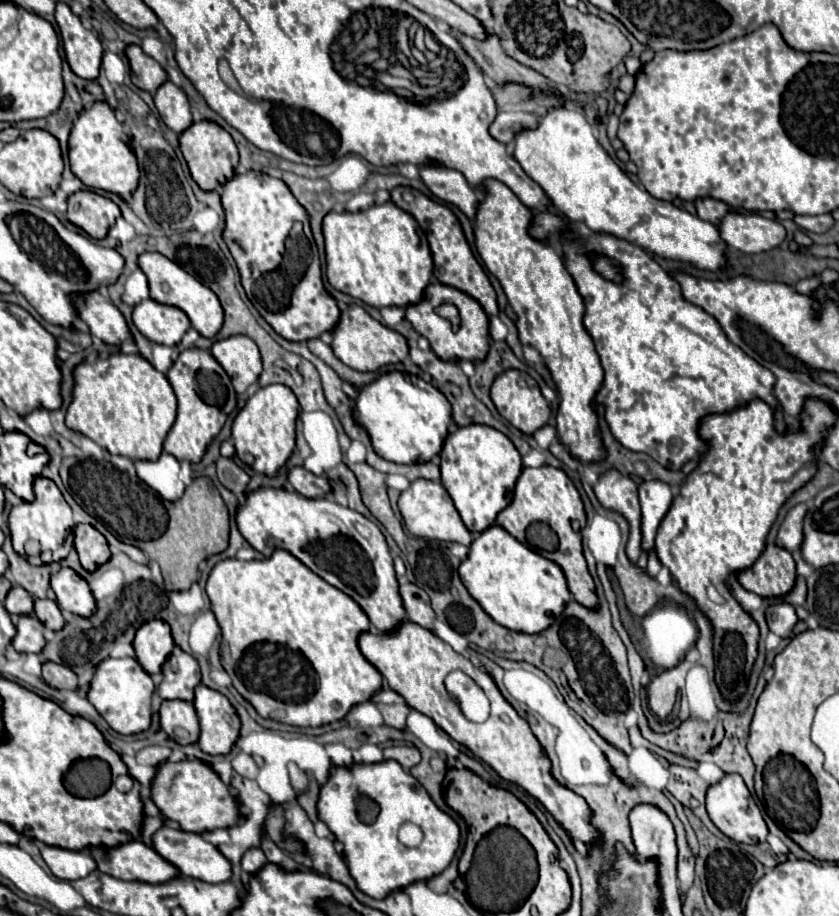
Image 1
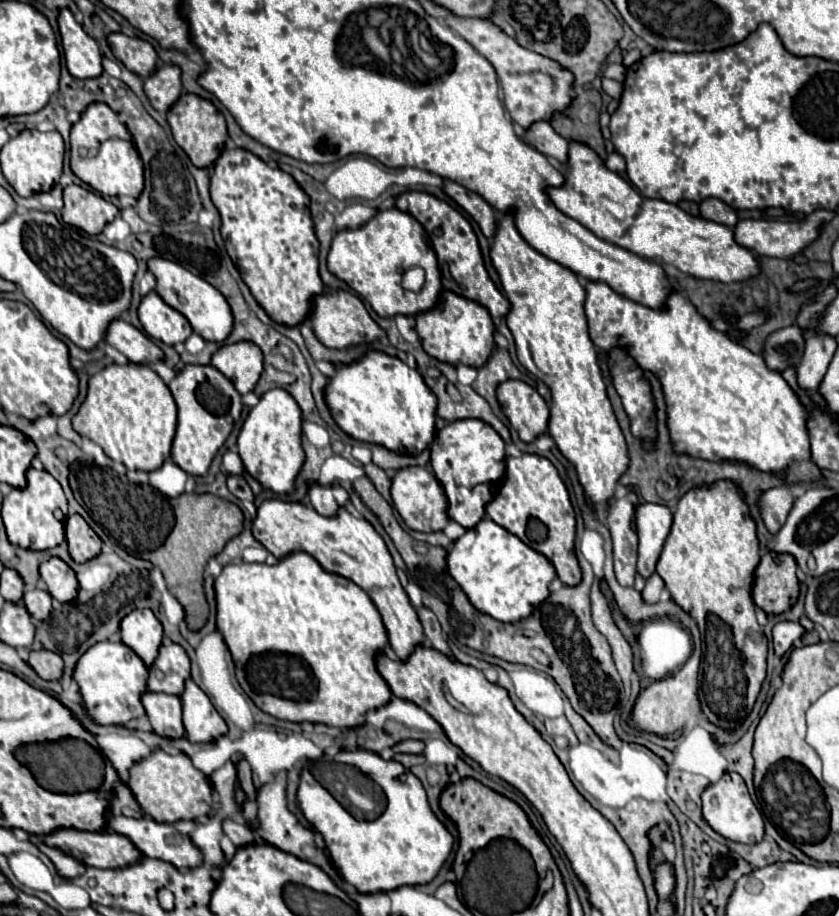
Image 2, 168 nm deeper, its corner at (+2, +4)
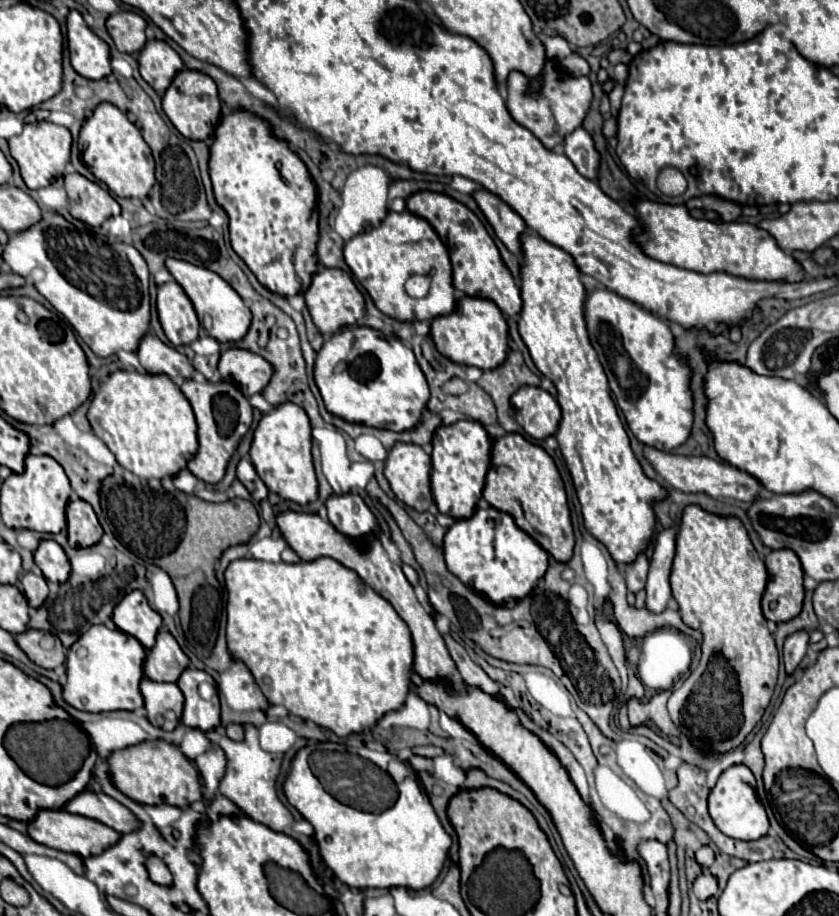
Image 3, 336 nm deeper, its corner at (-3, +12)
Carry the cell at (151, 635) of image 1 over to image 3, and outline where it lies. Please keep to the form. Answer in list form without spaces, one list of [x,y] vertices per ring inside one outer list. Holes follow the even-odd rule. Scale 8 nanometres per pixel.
[[[139,590],[123,596],[111,618],[121,632],[135,636],[147,650],[155,644],[157,630],[163,624],[161,616],[149,608],[147,598]]]

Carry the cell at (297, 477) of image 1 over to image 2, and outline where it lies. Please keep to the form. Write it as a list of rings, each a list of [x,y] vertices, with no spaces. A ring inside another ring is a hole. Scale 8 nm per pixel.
[[[308,482],[308,498],[318,514],[334,516],[336,510],[348,502],[348,492],[342,486],[320,486]]]

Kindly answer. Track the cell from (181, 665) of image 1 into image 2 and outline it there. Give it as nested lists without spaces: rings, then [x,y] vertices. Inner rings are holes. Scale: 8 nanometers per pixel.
[[[164,638],[158,658],[148,668],[148,690],[180,696],[184,692],[184,682],[190,678],[190,658],[180,644]]]

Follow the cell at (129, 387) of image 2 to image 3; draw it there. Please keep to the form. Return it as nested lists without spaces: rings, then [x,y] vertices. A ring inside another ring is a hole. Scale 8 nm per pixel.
[[[113,372],[91,400],[87,418],[93,432],[107,444],[117,462],[143,480],[173,478],[199,448],[191,404],[179,386],[163,374]]]

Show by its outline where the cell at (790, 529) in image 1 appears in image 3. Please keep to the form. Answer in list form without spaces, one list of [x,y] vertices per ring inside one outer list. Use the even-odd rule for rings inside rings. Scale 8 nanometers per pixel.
[[[651,446],[643,448],[643,454],[647,458],[647,462],[651,462],[651,466],[655,468],[655,472],[667,480],[669,486],[681,490],[681,492],[705,492],[711,498],[735,498],[741,502],[753,502],[759,496],[759,482],[749,476],[747,472],[741,472],[725,462],[717,462],[705,456],[679,456],[679,454],[671,454],[671,452],[663,452]]]

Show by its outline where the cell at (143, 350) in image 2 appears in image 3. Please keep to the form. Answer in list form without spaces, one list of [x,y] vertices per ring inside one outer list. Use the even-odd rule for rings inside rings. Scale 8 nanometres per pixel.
[[[151,332],[145,334],[145,338],[137,350],[137,356],[149,374],[167,374],[169,378],[185,378],[185,380],[189,380],[197,374],[197,370],[187,360],[187,356],[183,356],[175,348],[163,344]]]

